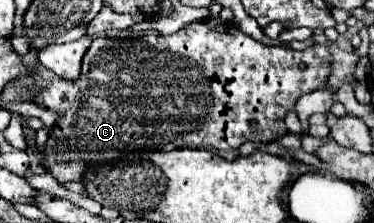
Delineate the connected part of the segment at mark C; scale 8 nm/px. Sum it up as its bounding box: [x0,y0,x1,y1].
[36,22,332,182]

